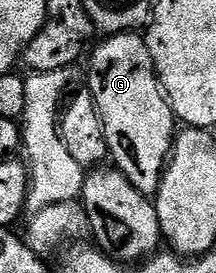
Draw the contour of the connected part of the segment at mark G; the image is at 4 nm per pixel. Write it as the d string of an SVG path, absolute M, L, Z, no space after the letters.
M119 32L106 35L102 40L105 41L92 49L93 57L92 52L88 57L87 91L97 104L97 113L105 127L112 163L135 190L153 198L161 185L179 124L153 68L145 36L137 32Z

